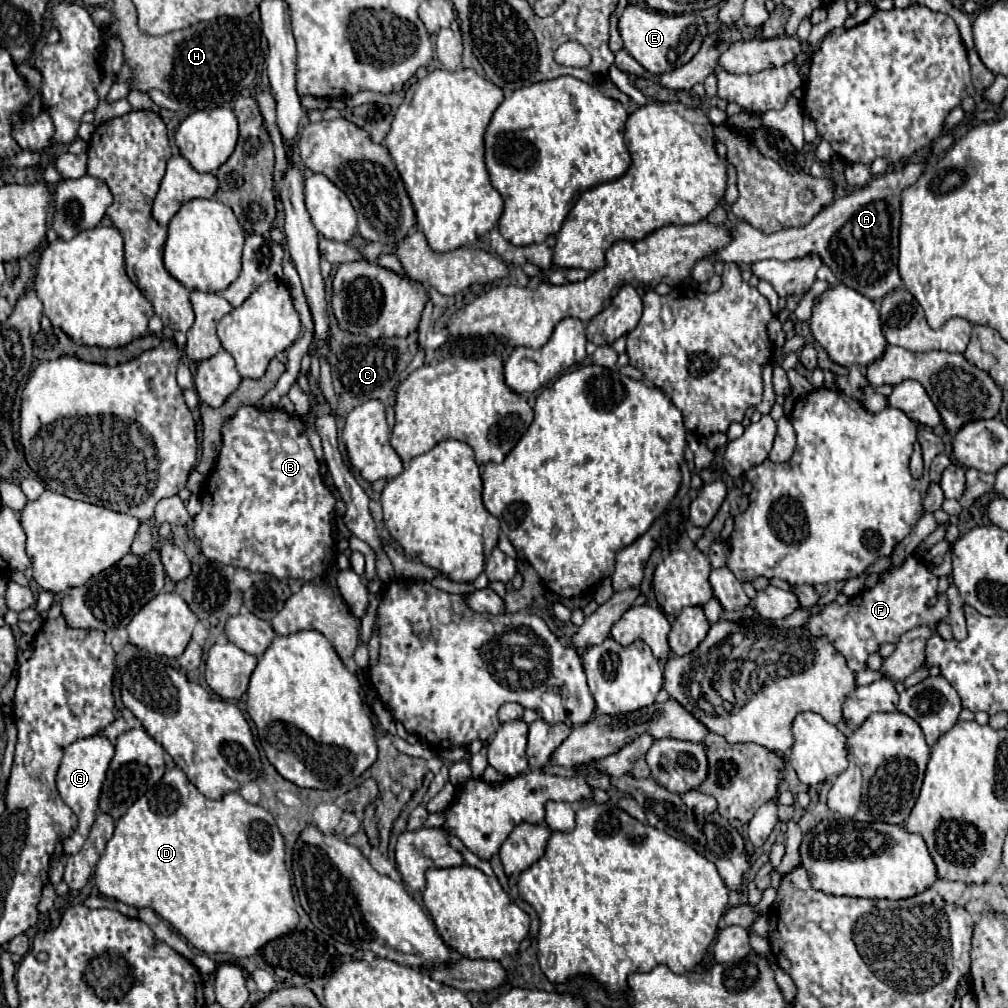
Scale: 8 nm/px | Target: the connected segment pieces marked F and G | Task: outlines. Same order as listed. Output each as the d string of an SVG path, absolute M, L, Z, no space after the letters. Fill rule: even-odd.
M908 556L898 570L886 570L880 574L880 580L872 590L862 590L844 606L838 606L836 602L828 604L824 614L810 618L806 628L812 630L812 634L824 634L846 658L848 668L860 672L866 668L866 658L874 654L882 642L898 642L898 638L910 628L936 626L946 616L948 600L946 594L938 594L938 578L918 556ZM930 596L938 596L938 602L932 608L926 608Z
M102 734L84 738L84 740L76 740L64 752L64 758L62 758L58 774L56 774L56 788L60 792L60 798L72 808L72 812L78 818L78 828L74 830L72 836L64 838L64 844L62 844L66 856L70 856L72 852L78 852L82 848L84 840L88 838L88 830L90 830L92 822L96 820L100 790L106 780L106 770L108 770L112 756L114 756L114 744Z

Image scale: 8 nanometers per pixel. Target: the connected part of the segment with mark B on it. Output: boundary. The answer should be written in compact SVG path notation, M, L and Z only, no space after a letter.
M242 406L222 428L220 456L214 466L214 476L208 476L206 492L200 502L202 512L194 518L194 534L208 560L306 582L320 580L334 562L336 546L330 518L336 498L322 482L318 460L306 436L306 426L298 416L288 416L288 412L280 408Z

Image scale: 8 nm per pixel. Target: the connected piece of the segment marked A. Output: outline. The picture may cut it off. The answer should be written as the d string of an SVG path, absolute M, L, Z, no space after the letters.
M926 160L906 162L874 176L870 184L860 190L846 194L844 198L834 200L822 212L818 212L806 226L782 228L772 234L764 234L748 222L736 222L730 226L730 242L714 254L706 256L714 262L736 262L752 264L760 260L796 260L816 254L824 266L828 266L836 280L848 288L864 294L872 302L882 300L886 294L902 286L896 258L898 258L898 228L900 228L900 194L904 188L912 186L924 172Z

